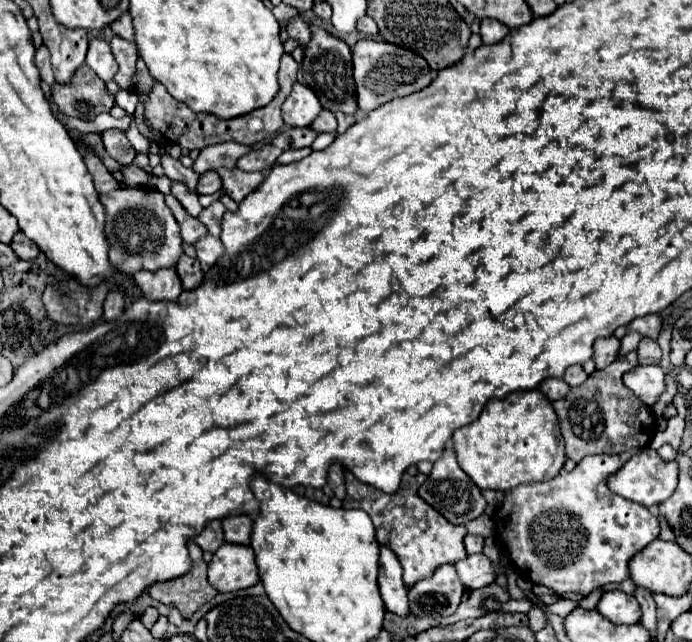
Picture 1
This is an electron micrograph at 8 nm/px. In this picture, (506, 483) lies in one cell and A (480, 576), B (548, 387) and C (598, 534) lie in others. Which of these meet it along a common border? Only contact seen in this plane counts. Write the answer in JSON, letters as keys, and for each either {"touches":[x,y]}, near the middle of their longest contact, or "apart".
{"A":"apart","B":{"touches":[545,395]},"C":{"touches":[535,482]}}

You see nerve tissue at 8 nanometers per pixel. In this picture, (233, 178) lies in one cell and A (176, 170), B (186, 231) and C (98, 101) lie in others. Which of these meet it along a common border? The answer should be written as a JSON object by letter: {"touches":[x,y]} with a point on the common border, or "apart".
{"A":"apart","B":"apart","C":"apart"}

